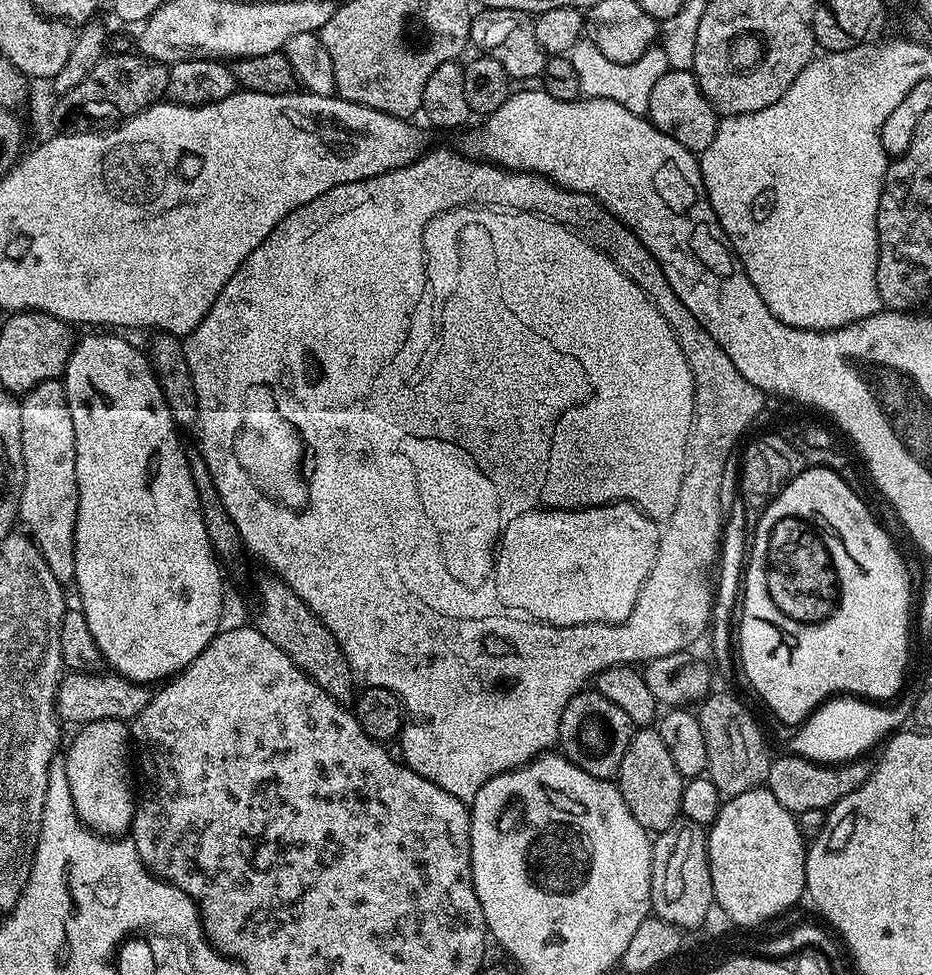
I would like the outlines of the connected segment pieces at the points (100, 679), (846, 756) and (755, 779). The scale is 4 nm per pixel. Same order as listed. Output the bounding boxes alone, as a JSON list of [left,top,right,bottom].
[[56,671,153,726],[791,692,913,764],[698,690,773,798]]

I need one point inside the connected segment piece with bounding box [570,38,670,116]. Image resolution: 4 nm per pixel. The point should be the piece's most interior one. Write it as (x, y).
(629, 83)

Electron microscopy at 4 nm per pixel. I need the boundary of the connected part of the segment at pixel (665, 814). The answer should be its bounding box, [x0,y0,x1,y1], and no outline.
[618,726,686,834]

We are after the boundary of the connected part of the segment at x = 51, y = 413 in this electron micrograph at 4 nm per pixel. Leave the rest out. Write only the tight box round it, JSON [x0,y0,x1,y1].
[18,379,78,582]

